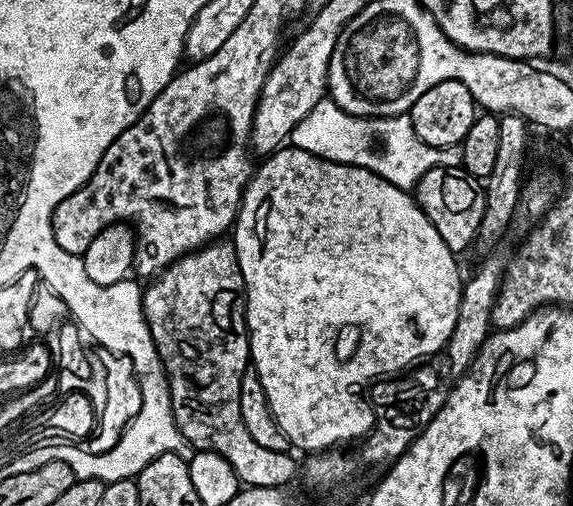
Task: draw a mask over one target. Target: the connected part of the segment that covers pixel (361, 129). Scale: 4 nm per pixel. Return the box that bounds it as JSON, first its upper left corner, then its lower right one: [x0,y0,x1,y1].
[290,99,462,191]

